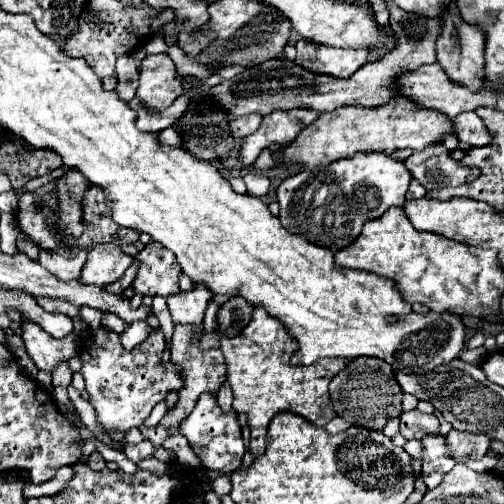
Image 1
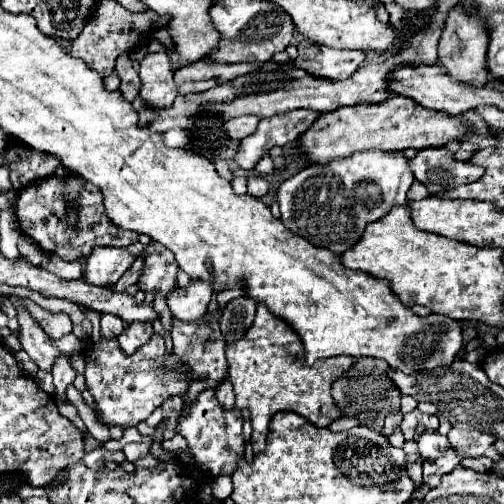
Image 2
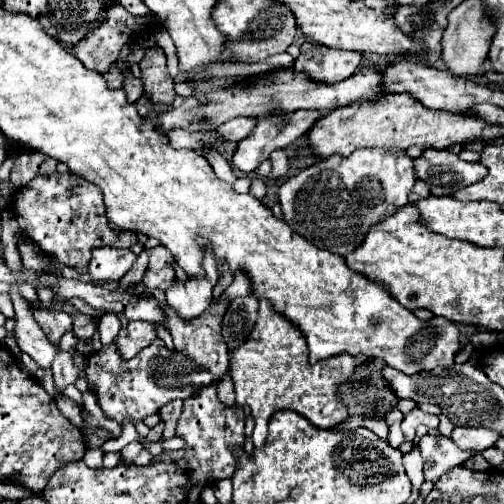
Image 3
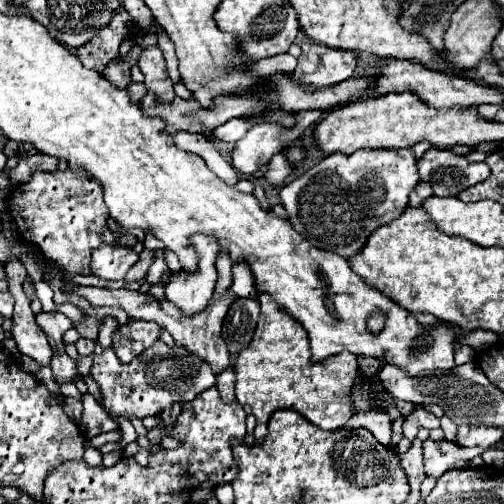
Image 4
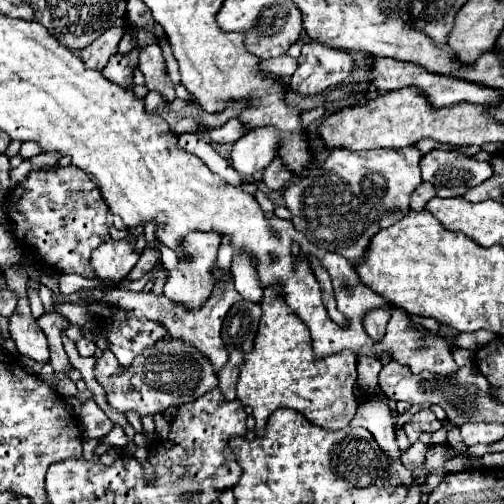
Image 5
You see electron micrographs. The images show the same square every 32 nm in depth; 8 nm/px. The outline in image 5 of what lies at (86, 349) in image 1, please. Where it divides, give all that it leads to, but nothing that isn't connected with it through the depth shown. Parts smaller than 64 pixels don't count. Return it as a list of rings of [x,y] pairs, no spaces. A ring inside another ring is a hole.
[[[158,340],[150,350],[140,354],[130,368],[120,368],[116,356],[112,356],[110,350],[104,350],[96,358],[94,376],[106,390],[108,404],[114,410],[122,414],[134,410],[138,416],[154,416],[164,412],[168,406],[182,406],[200,398],[204,392],[218,384],[212,364],[204,360],[204,356],[200,356],[192,346],[168,344],[164,340]]]

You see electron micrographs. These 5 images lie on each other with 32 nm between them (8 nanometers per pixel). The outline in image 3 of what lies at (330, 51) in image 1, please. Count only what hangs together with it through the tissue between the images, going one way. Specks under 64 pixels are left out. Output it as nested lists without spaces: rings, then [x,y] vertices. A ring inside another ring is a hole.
[[[302,44],[294,68],[314,82],[340,82],[350,78],[362,64],[362,52],[330,50],[318,44]]]

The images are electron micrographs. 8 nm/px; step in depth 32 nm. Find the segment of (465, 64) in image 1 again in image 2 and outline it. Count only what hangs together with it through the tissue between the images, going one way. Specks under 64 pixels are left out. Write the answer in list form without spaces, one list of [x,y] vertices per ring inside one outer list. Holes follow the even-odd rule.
[[[462,4],[452,8],[452,12],[446,18],[444,32],[442,32],[440,44],[438,44],[438,60],[448,70],[448,74],[458,82],[466,82],[466,84],[472,84],[472,86],[478,86],[478,88],[484,86],[488,82],[486,46],[488,46],[486,26],[480,24],[480,20],[476,20],[476,18],[468,18],[464,14]]]

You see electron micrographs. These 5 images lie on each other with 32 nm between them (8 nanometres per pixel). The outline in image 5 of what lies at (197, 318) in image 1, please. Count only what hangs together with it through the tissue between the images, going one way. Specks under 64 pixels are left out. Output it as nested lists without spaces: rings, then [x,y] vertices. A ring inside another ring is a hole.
[[[190,232],[184,238],[184,250],[192,256],[192,264],[182,264],[178,266],[178,270],[168,272],[166,284],[164,284],[164,296],[170,298],[172,302],[182,304],[188,310],[196,310],[202,308],[204,302],[208,300],[208,296],[212,294],[210,290],[216,284],[214,272],[212,272],[212,262],[216,262],[216,252],[220,246],[220,236],[218,234],[206,234],[206,232]]]

